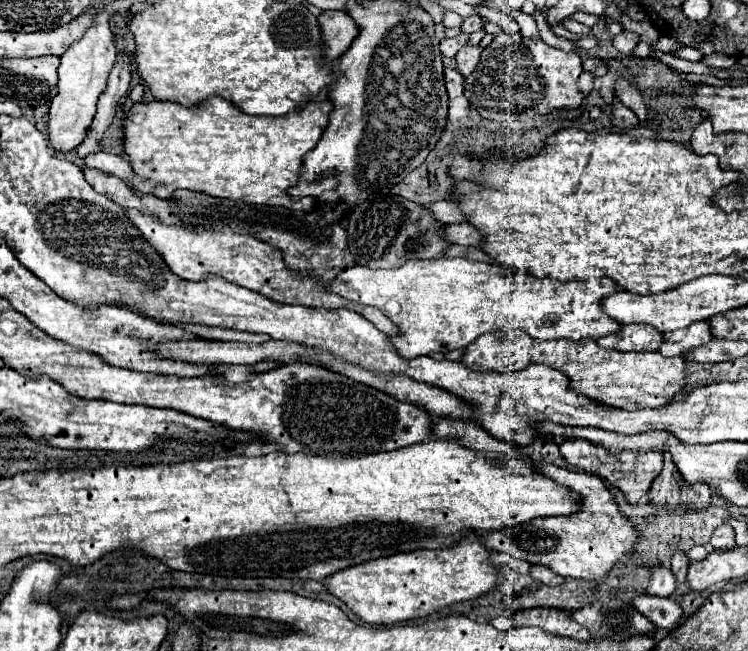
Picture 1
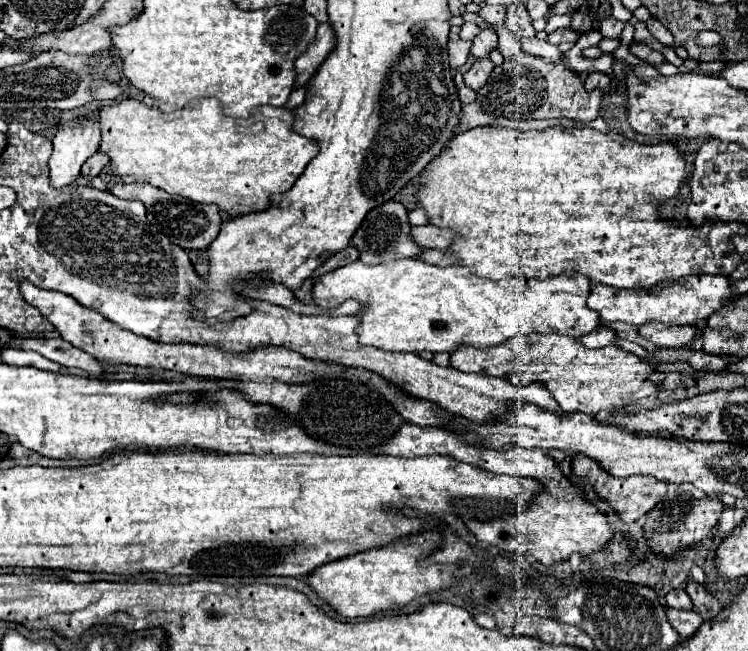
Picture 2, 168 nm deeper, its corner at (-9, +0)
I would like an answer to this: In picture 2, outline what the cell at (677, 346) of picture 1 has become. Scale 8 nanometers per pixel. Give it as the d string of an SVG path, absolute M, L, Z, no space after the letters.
M657 321L645 323L639 327L639 335L643 339L649 339L651 343L659 345L659 347L683 347L689 341L695 339L697 335L697 327L683 327L683 325L663 325Z

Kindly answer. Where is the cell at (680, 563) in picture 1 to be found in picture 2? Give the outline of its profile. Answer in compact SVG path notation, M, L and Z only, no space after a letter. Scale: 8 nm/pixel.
M689 581L689 583L685 585L685 591L687 591L689 597L693 599L693 611L699 613L705 621L713 619L713 617L723 609L723 605L721 605L719 599L711 597L705 587L701 587L701 585L693 583L693 581Z

